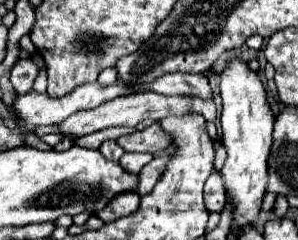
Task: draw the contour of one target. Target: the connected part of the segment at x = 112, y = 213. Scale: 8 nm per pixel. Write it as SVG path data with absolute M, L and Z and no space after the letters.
M121 193L121 197L115 197L103 211L99 211L97 215L109 223L109 221L117 221L121 217L127 217L131 213L135 213L139 209L139 195L137 193Z

